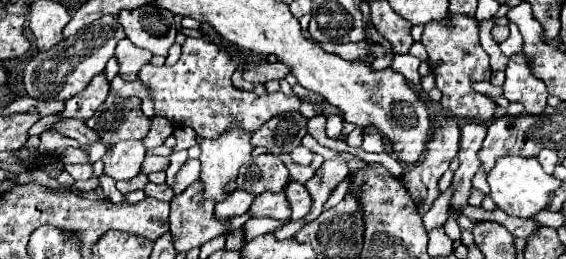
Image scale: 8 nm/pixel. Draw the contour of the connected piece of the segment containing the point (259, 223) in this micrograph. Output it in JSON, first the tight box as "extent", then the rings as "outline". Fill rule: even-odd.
{"extent":[243,218,289,240],"outline":[[[251,218],[243,228],[245,228],[245,238],[253,240],[259,234],[265,232],[273,232],[277,228],[281,228],[283,224],[287,224],[289,220],[271,220],[271,218]]]}

